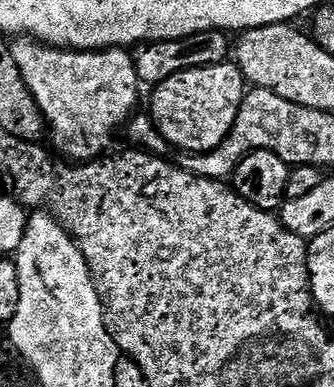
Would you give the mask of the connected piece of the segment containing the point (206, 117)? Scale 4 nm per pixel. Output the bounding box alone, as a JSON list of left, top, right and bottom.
[153,62,248,154]

